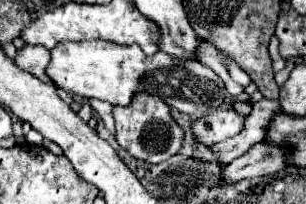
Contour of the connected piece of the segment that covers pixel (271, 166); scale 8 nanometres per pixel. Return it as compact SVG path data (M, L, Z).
M260 142L250 152L224 166L220 172L220 180L226 184L236 184L246 178L270 176L284 168L286 162L282 162L282 154L278 154L278 150L270 150L270 146L262 146Z

